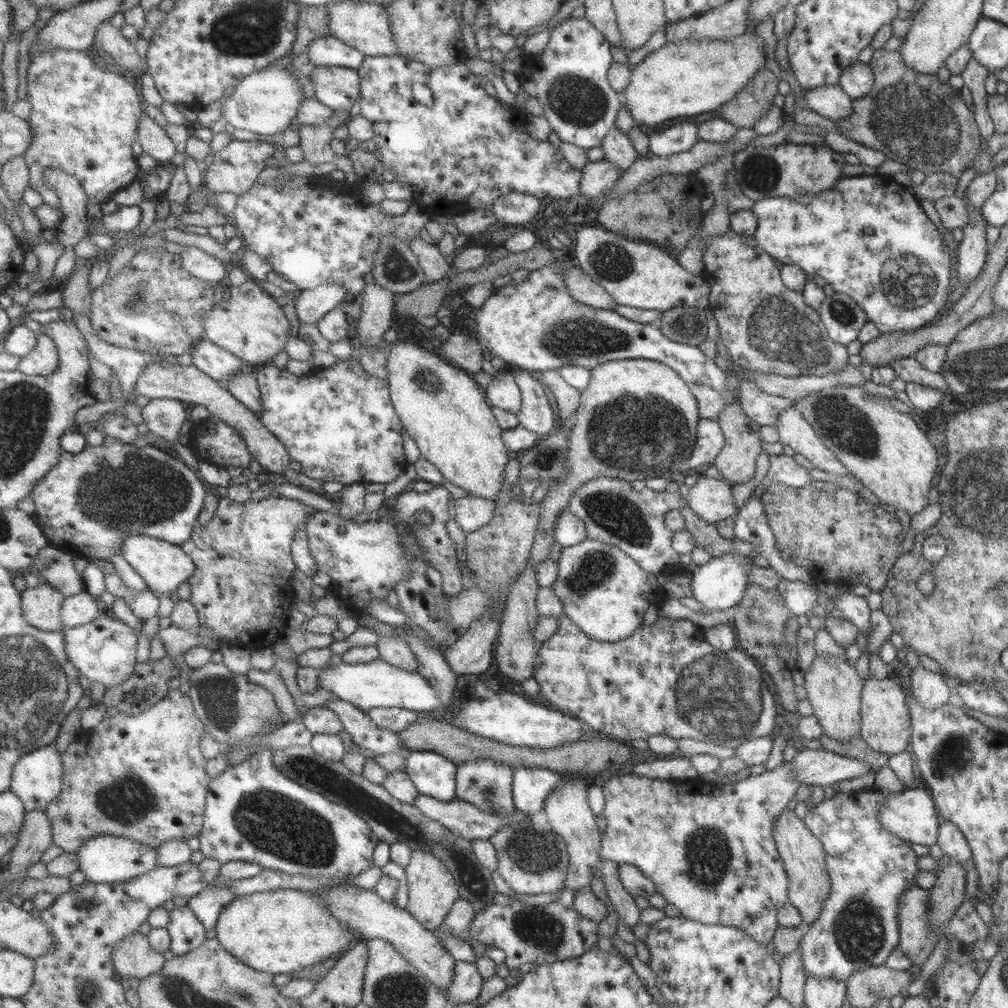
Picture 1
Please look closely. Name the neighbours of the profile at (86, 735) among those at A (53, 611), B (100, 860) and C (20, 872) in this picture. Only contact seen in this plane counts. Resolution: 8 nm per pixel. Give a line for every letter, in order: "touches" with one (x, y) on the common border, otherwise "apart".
A: apart
B: touches (121, 836)
C: touches (52, 825)

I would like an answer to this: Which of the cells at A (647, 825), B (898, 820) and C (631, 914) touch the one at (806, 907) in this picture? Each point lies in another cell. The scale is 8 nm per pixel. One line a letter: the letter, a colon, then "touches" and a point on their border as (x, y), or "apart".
A: touches (779, 855)
B: apart
C: apart

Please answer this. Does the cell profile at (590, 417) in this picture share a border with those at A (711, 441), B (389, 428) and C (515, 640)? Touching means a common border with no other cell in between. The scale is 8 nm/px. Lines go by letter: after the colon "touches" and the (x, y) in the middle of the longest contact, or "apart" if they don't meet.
A: touches (694, 444)
B: apart
C: touches (532, 566)

